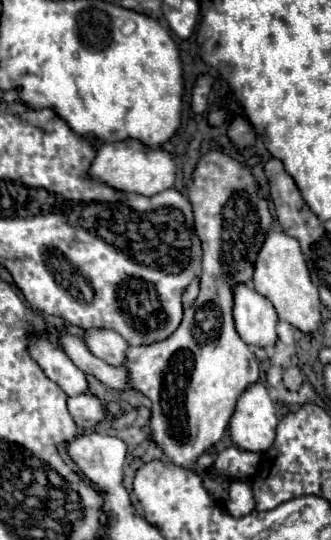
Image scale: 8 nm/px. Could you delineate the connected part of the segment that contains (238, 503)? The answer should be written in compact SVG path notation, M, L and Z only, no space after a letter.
M234 481L230 485L230 497L226 501L226 511L232 517L244 517L254 509L254 501L252 501L252 489L246 483Z

